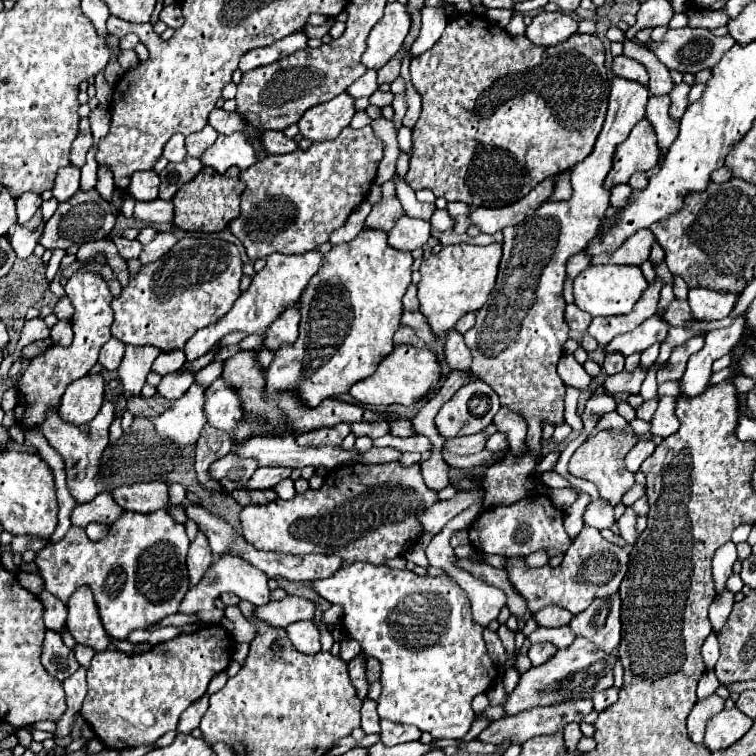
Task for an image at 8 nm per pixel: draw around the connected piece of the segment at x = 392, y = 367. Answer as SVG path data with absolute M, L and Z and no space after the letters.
M395 345L391 355L385 357L375 373L359 383L355 383L349 389L349 395L367 405L391 405L391 403L401 403L401 405L411 405L425 397L427 393L433 393L437 389L437 381L441 377L439 363L435 355L427 347L415 347L415 345Z

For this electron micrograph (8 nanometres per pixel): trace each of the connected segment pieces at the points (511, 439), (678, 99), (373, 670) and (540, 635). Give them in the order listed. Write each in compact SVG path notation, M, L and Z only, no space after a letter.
M501 407L499 413L493 419L499 433L507 435L509 449L521 457L525 453L525 435L527 435L527 423L521 415L509 411L507 407Z
M681 81L681 83L677 83L675 87L673 87L673 91L669 93L669 97L671 97L671 117L673 119L681 119L681 115L685 113L685 109L687 109L687 93L689 93L689 89L691 89L691 85L687 85L685 81Z
M367 655L367 681L373 683L373 681L379 681L379 671L381 671L381 665L375 657L369 657Z
M569 625L559 627L559 629L547 629L547 627L539 627L537 631L533 631L527 637L531 643L541 643L541 641L551 641L557 649L563 649L567 645L571 645L571 641L575 639L575 635L571 633Z

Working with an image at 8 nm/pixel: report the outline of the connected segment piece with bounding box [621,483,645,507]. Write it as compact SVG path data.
M635 483L633 487L623 496L621 502L628 507L644 495L645 487L641 484Z

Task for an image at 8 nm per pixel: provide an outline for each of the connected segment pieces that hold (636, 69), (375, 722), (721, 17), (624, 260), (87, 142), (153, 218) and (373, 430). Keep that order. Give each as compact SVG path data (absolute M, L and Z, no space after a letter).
M617 55L617 57L613 57L611 69L613 69L613 73L615 73L617 77L635 79L635 81L639 81L639 83L643 83L643 85L647 85L647 81L649 81L645 67L643 67L639 61L629 59L629 57L625 57L625 55Z
M365 697L361 709L361 729L365 733L379 733L379 715L377 715L377 701Z
M693 9L687 13L687 17L689 17L689 27L707 27L707 29L723 27L729 21L725 13L713 9Z
M639 229L635 237L629 237L623 247L619 247L615 253L607 253L603 257L593 257L591 263L615 263L615 265L641 265L649 259L651 247L655 243L655 237L651 229Z
M81 119L79 123L79 135L75 137L73 145L71 145L71 163L77 165L77 167L83 167L85 165L85 155L87 155L87 149L91 147L91 127L89 127L89 119Z
M163 199L137 201L133 219L149 221L149 223L169 223L169 221L173 221L173 205Z
M375 421L375 423L353 423L351 425L351 433L355 437L361 437L361 435L367 435L367 437L383 437L389 433L389 423L387 421Z

